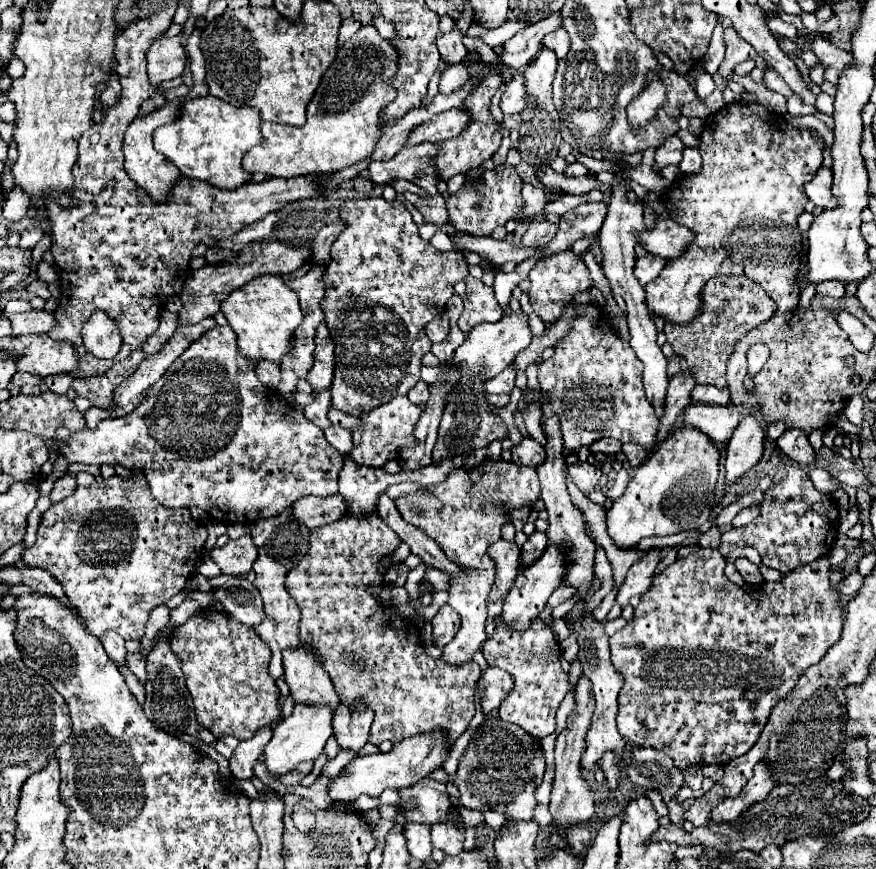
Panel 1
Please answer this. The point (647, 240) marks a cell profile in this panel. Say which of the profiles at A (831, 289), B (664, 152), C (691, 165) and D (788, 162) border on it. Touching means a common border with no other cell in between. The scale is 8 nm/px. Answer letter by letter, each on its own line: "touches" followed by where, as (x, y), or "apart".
A: apart
B: apart
C: apart
D: touches (692, 239)

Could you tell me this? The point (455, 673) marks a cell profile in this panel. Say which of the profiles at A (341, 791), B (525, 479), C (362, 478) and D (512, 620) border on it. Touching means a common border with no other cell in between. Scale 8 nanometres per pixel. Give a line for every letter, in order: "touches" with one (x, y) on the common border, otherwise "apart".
A: touches (425, 734)
B: touches (454, 663)
C: touches (364, 517)
D: apart

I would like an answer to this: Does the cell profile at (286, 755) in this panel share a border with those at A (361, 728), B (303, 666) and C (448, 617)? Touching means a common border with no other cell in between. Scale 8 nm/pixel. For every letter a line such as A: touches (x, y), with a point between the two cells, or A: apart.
A: touches (331, 723)
B: touches (314, 705)
C: apart

